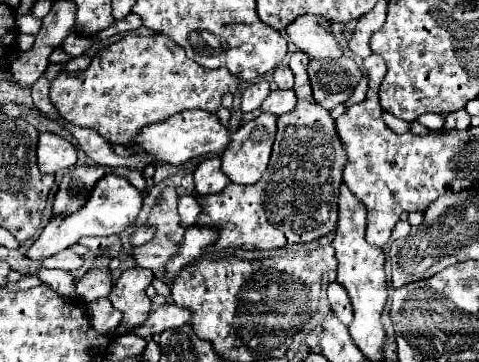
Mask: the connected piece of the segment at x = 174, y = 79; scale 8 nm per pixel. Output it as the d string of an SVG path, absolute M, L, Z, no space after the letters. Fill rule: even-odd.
M124 36L122 40L100 50L92 58L86 72L56 76L52 82L52 104L66 122L80 128L92 128L110 144L120 144L130 150L136 146L136 136L140 128L154 122L164 122L164 118L174 116L186 108L202 108L208 112L216 112L220 108L222 94L234 94L238 84L240 80L224 68L210 70L188 60L184 50L176 42L168 40L168 36Z

